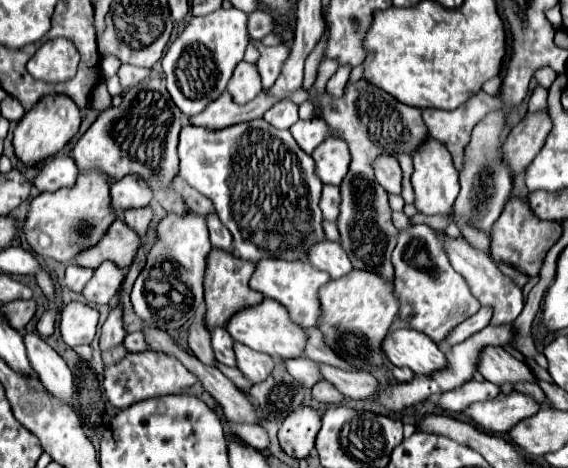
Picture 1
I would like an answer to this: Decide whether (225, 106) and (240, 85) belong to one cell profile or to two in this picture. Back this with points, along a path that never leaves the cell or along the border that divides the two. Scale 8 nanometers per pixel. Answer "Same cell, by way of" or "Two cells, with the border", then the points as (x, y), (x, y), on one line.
Two cells, with the border (226, 90), (231, 94), (235, 103), (239, 105), (250, 103), (263, 90)

